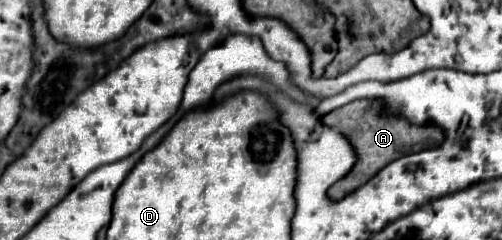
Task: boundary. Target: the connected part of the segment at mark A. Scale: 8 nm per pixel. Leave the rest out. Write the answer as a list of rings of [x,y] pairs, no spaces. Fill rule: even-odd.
[[[367,99],[353,101],[349,105],[341,107],[341,109],[335,109],[331,113],[323,115],[321,123],[325,123],[327,127],[339,129],[341,135],[347,137],[347,141],[351,143],[351,147],[355,149],[355,155],[357,155],[353,169],[329,187],[327,195],[333,201],[339,201],[347,193],[359,189],[363,183],[367,183],[373,175],[377,175],[391,161],[399,159],[403,155],[409,155],[409,153],[417,153],[417,151],[423,151],[423,149],[437,147],[443,141],[441,129],[437,129],[433,125],[427,125],[427,127],[409,125],[405,119],[399,119],[399,117],[383,117],[383,115],[379,115],[379,101],[367,101]],[[363,153],[365,153],[365,157],[363,157]]]

